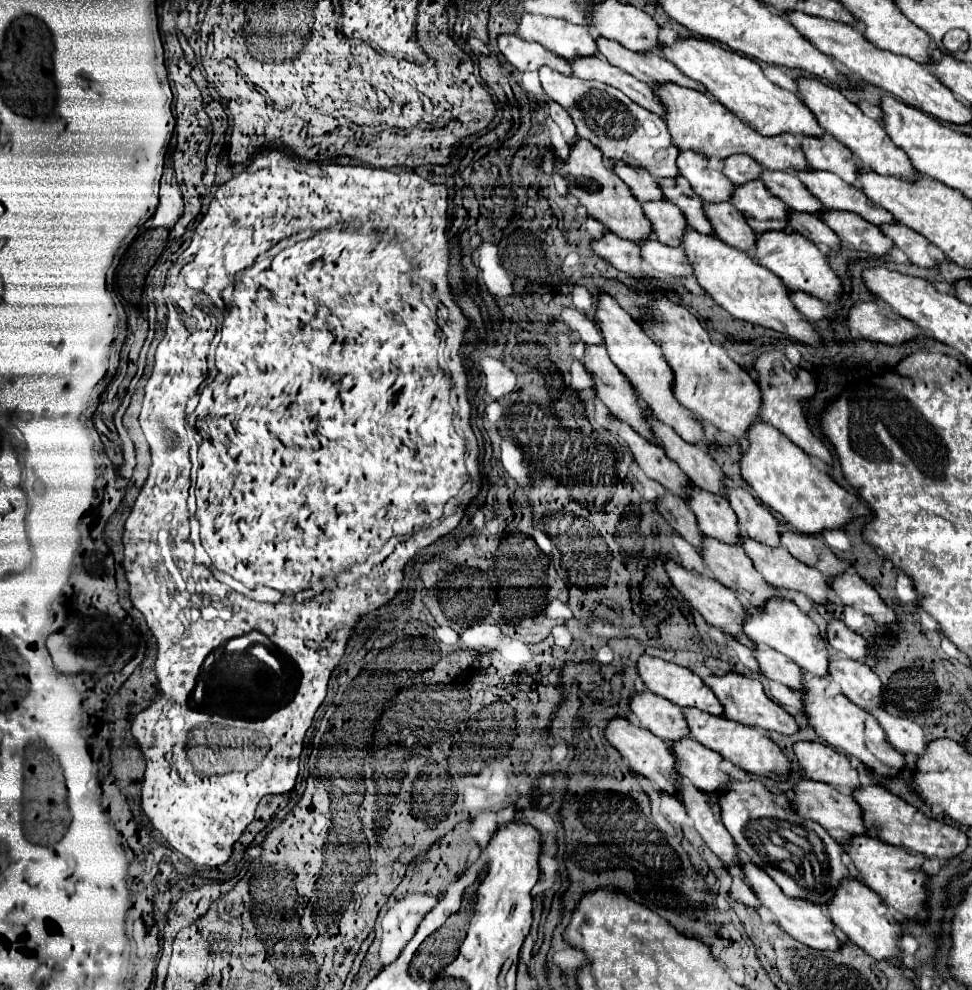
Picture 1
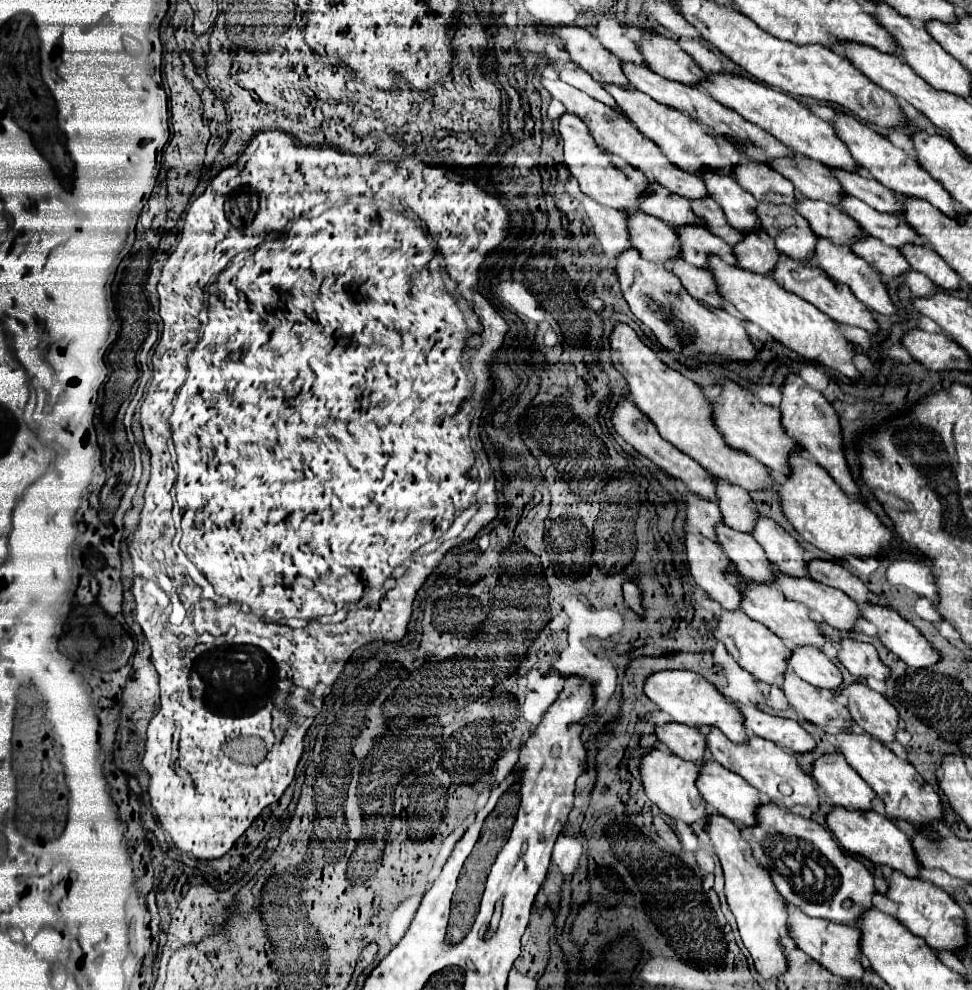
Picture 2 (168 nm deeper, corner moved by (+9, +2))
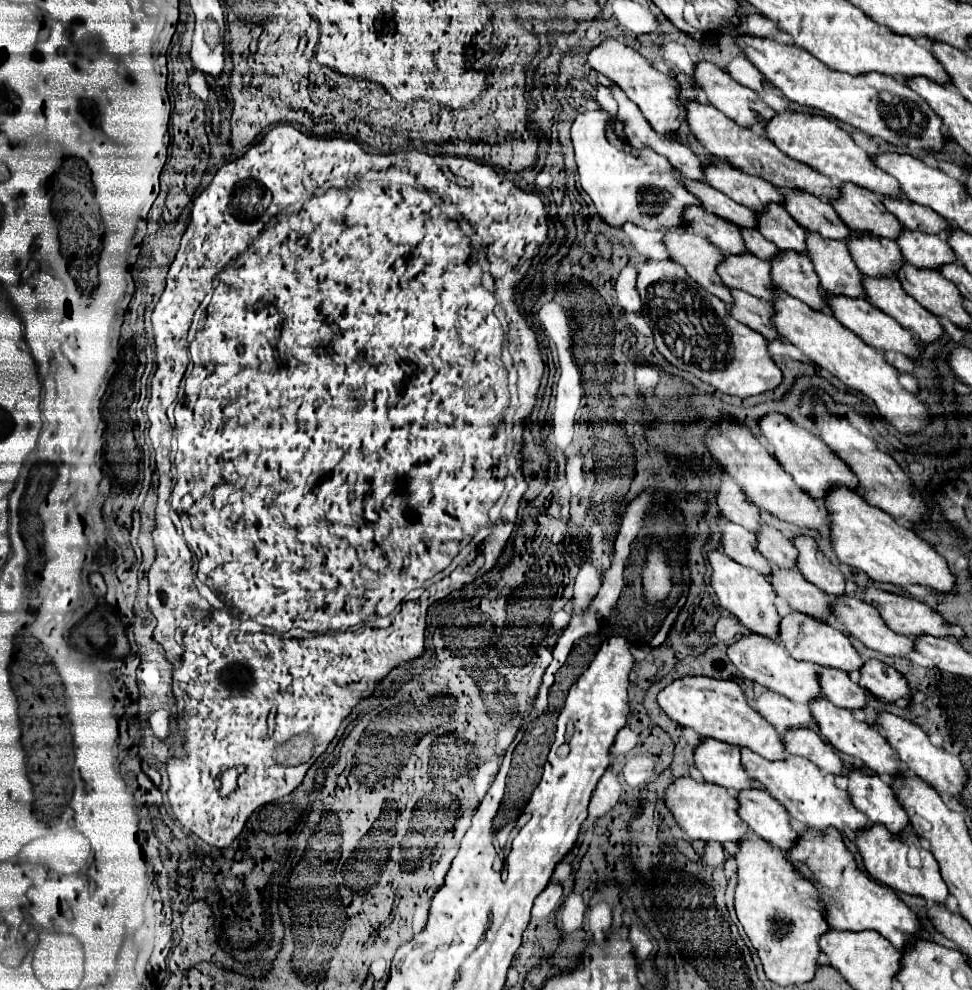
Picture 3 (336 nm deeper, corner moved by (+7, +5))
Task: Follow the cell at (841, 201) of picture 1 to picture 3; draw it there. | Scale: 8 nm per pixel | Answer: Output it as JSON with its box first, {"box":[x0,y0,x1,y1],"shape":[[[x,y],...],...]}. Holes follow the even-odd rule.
{"box":[895,228,955,268],"shape":[[[903,228],[895,242],[901,248],[903,258],[919,268],[937,268],[947,262],[955,262],[951,246],[937,234],[925,234]]]}

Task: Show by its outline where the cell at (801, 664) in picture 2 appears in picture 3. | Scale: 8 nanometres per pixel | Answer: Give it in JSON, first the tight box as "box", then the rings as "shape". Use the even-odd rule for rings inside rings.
{"box":[819,666,867,710],"shape":[[[821,666],[819,686],[823,690],[823,696],[839,708],[855,710],[865,706],[867,692],[859,684],[855,684],[843,670]]]}

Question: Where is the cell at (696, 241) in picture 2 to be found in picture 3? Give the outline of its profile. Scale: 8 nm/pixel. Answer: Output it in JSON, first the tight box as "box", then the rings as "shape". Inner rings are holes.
{"box":[715,250,771,300],"shape":[[[749,250],[741,254],[725,254],[715,266],[721,282],[729,288],[751,292],[761,300],[771,300],[771,278],[767,276],[767,260],[759,260]]]}

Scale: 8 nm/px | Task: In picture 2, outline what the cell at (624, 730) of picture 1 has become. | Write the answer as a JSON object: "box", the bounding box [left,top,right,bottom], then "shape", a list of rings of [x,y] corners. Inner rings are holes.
{"box":[639,749,713,827],"shape":[[[655,749],[641,759],[639,773],[645,783],[647,797],[661,809],[661,813],[681,819],[687,825],[693,825],[693,823],[701,823],[701,827],[707,825],[707,819],[713,813],[713,809],[705,803],[705,799],[697,791],[695,781],[699,777],[699,767],[695,763],[687,763],[685,759],[681,759],[677,755]]]}

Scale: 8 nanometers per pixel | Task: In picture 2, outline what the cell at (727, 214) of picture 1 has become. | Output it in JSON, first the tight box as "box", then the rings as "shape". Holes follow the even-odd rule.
{"box":[733,231,781,273],"shape":[[[765,231],[745,233],[745,239],[737,245],[733,245],[735,257],[743,269],[749,269],[753,273],[773,273],[777,259],[781,251],[777,251],[773,239],[765,235]]]}

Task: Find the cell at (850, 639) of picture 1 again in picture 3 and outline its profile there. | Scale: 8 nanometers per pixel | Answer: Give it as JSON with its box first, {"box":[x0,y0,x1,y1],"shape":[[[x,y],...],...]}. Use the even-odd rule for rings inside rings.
{"box":[859,658,911,702],"shape":[[[871,658],[861,666],[859,672],[861,672],[859,686],[873,692],[879,700],[895,702],[897,698],[907,698],[907,700],[911,698],[905,676],[893,666]]]}

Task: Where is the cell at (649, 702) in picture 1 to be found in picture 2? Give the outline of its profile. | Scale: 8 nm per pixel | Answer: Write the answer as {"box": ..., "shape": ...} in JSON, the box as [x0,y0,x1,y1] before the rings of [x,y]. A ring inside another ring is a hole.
{"box":[655,723,707,763],"shape":[[[669,723],[655,727],[655,735],[661,745],[671,749],[677,757],[691,761],[691,763],[701,763],[707,753],[707,743],[705,735],[699,729],[679,725],[679,723]]]}

